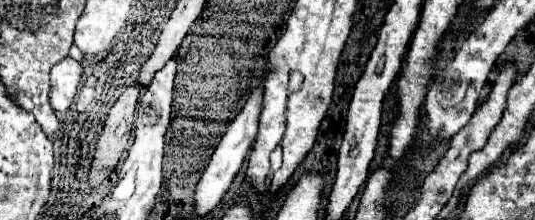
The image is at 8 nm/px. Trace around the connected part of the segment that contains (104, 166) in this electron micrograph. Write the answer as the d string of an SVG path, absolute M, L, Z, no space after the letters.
M127 87L117 103L111 107L107 121L103 125L103 133L97 141L91 171L89 171L89 187L95 189L105 181L117 167L119 159L127 149L127 141L131 135L131 125L135 117L135 105L141 95L141 87Z

